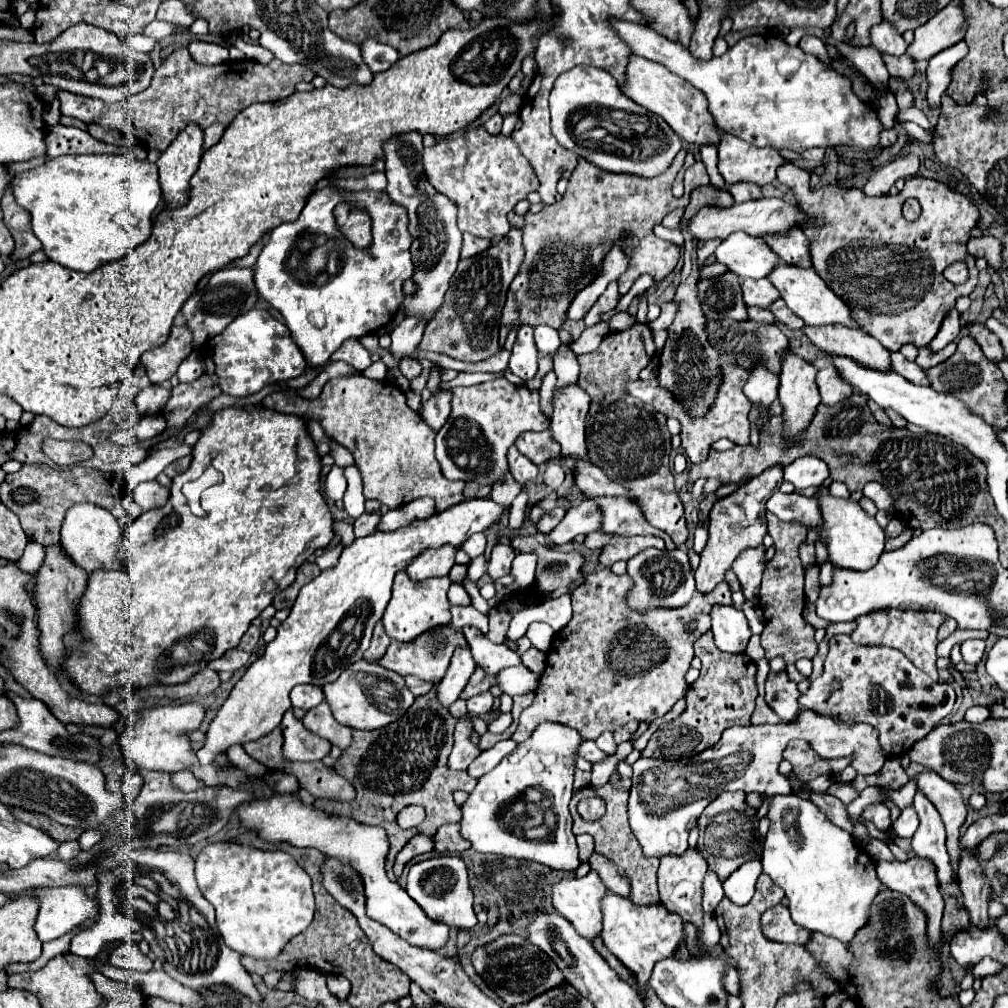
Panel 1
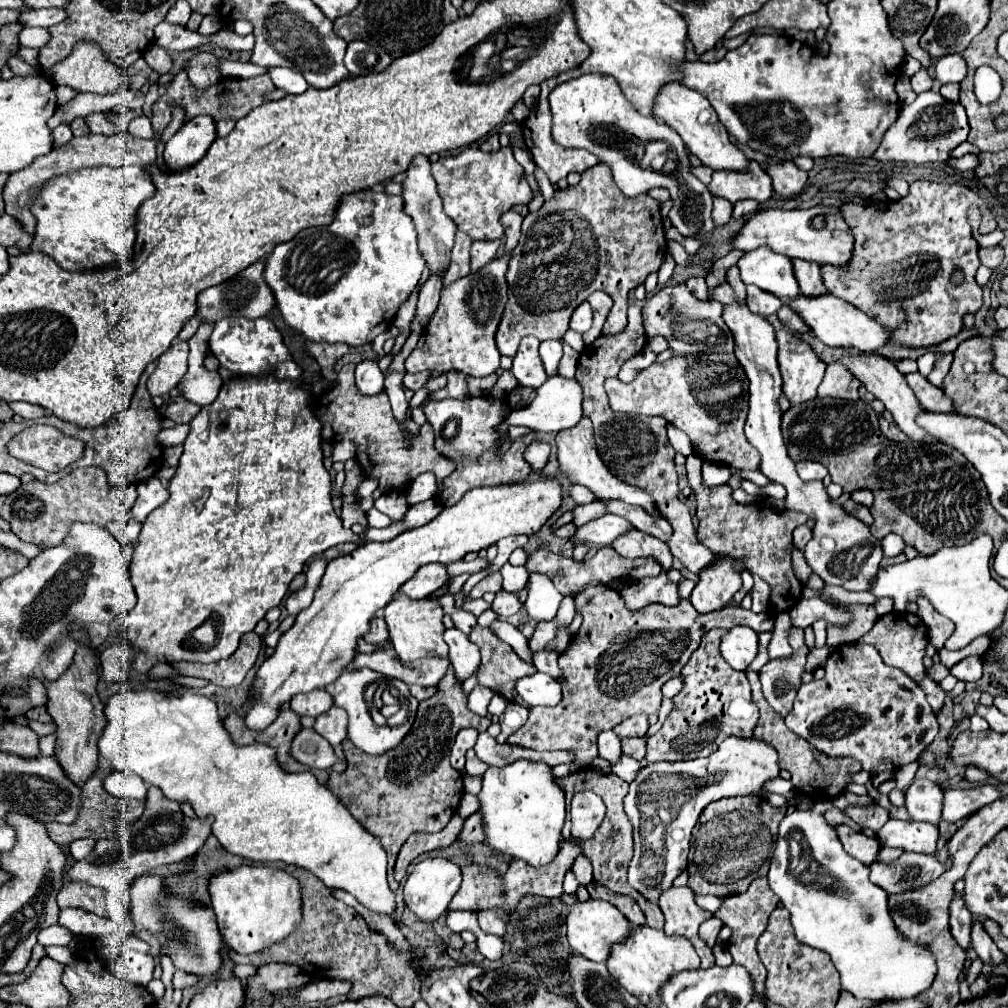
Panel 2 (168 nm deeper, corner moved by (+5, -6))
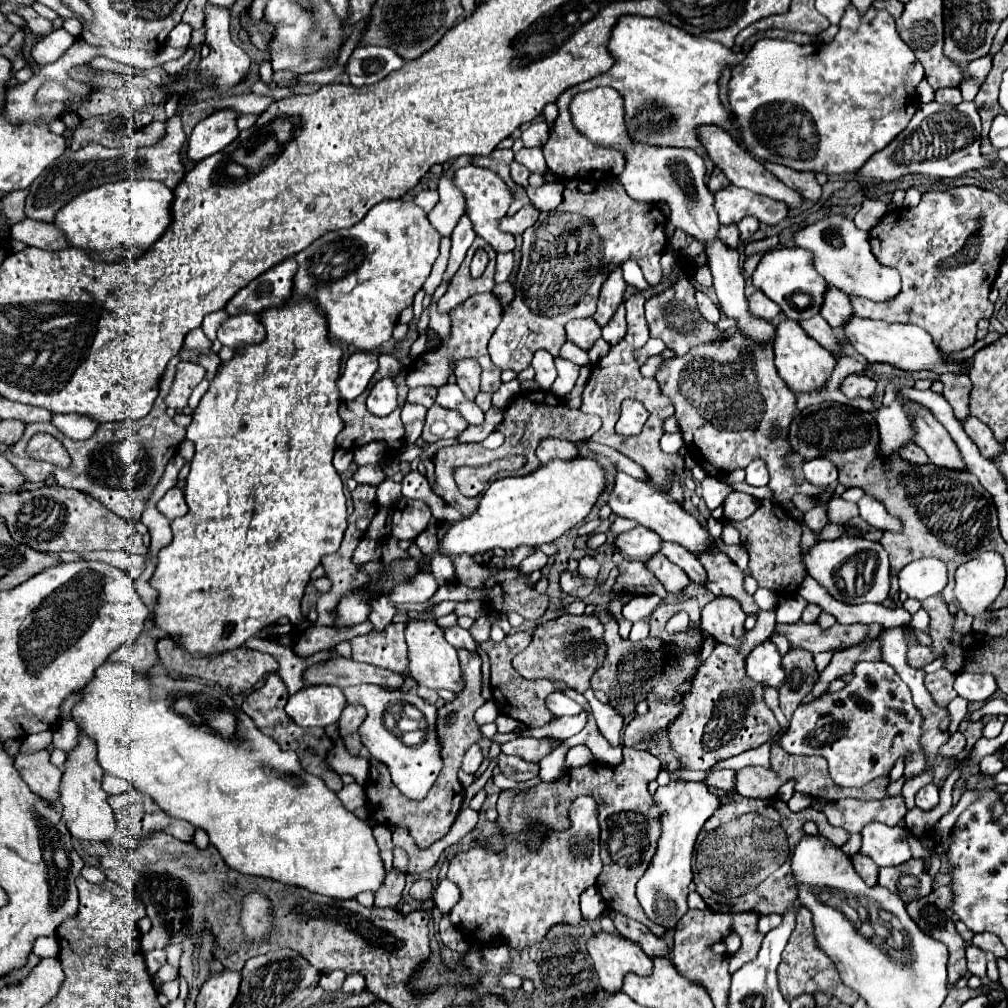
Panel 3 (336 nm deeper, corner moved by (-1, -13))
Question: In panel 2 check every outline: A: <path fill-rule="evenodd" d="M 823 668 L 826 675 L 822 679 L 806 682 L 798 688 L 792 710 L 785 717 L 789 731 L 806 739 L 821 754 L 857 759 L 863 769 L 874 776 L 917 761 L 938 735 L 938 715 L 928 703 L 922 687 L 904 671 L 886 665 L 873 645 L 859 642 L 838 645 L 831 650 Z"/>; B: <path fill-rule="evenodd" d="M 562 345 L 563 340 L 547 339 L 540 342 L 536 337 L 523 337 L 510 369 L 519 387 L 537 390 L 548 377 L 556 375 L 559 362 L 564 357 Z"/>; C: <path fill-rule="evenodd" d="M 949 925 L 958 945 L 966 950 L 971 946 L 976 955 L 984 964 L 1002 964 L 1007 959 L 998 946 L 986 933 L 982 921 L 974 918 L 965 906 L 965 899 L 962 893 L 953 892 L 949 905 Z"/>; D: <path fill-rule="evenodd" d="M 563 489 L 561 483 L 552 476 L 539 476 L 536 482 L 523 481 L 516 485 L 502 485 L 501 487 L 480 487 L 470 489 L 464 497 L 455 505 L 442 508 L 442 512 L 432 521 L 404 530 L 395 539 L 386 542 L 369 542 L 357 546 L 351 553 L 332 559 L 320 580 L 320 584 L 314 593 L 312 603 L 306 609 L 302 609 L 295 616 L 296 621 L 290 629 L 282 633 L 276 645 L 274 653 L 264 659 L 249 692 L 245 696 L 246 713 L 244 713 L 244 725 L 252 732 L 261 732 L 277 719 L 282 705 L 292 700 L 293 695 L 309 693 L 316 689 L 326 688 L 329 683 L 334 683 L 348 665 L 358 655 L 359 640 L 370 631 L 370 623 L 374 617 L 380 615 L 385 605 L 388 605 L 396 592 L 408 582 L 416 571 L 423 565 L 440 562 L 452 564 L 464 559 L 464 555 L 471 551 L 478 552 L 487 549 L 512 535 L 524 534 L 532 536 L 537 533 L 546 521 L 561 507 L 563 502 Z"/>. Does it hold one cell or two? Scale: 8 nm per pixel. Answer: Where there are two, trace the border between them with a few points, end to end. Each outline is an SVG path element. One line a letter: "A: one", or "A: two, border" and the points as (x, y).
A: one
B: two, border (540, 342), (538, 353), (545, 373), (548, 376)
C: two, border (973, 917), (970, 924), (971, 945)
D: one

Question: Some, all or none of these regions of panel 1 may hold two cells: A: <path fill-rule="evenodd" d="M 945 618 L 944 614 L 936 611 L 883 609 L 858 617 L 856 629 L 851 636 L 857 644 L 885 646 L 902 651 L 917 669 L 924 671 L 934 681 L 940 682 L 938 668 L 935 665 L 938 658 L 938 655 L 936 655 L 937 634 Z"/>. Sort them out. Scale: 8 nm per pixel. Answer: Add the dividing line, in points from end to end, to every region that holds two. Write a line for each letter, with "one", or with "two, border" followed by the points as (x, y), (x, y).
A: one

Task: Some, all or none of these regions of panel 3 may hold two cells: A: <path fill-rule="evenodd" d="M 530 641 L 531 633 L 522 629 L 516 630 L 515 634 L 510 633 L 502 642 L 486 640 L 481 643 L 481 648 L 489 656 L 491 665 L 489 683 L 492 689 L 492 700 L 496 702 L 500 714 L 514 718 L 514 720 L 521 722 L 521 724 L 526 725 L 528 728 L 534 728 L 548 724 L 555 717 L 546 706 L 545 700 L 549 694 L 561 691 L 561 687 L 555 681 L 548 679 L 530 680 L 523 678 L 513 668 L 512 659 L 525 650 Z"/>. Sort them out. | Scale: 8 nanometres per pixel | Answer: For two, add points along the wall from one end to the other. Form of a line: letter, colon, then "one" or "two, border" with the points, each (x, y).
A: one

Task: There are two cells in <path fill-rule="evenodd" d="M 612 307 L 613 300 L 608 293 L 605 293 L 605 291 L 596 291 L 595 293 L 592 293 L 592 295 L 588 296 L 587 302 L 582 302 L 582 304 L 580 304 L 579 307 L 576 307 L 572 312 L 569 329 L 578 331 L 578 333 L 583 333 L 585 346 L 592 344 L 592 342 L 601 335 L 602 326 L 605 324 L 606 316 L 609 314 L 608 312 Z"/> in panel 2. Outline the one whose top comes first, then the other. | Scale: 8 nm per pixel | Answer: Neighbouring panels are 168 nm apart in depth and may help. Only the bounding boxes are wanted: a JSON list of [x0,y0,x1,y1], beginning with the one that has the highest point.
[[583,291,613,346],[569,302,593,333]]

